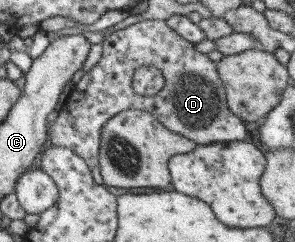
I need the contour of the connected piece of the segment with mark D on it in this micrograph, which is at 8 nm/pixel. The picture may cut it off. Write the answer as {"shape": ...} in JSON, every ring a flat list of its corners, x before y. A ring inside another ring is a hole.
{"shape":[[142,20,136,23,133,23,123,29,118,29,113,31,110,34,107,34,101,43,102,53,99,57,99,60,87,71,83,72,79,81,75,83,75,85,71,88,70,94,65,98,65,101,58,107,57,119,53,121,53,123,48,124,48,141,49,145,55,145,55,147,65,147,65,149,69,149,69,151,73,151,77,157,81,157,83,161,85,161,85,165,89,167,89,173,91,173,91,177,93,177,95,183,103,184,101,173,99,171,99,138,101,138,101,126,103,123,119,113,119,111,123,111,126,109,135,109,136,107,139,110,147,110,150,115,153,115,165,128,177,133,181,134,181,136,195,142,195,145,205,145,210,143,217,142,229,142,229,141,237,141,248,139,247,132,245,131,245,127,243,125,243,121,239,120,235,115,232,115,231,111,229,111,226,105,225,91,223,89,223,85,221,85,221,81,219,81,219,75,217,75,217,69,215,69,215,62,208,59,205,53,197,52,193,47,193,43,189,43,189,41,185,41,185,39,181,39,181,35,177,35,177,32,170,27,167,27,165,20],[143,65,151,65,159,68,161,71,161,76,163,76,163,87,155,95,151,95,151,97,140,97,133,91,133,87,131,87,131,76,133,76,133,72,139,66]]}

